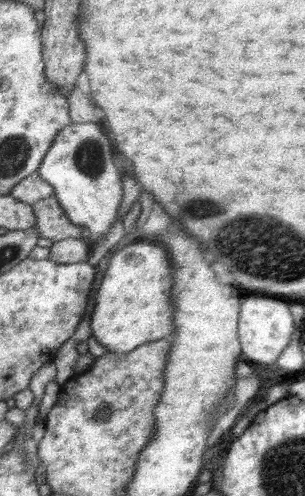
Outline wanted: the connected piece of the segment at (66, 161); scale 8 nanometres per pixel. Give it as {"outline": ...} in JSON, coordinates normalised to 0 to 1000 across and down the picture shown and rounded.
{"outline":[[[321,246],[243,248],[207,258],[141,319],[121,349],[164,369],[190,409],[213,419],[233,450],[279,458],[282,486],[311,498],[384,446],[403,395],[400,343],[370,325],[370,298]]]}

